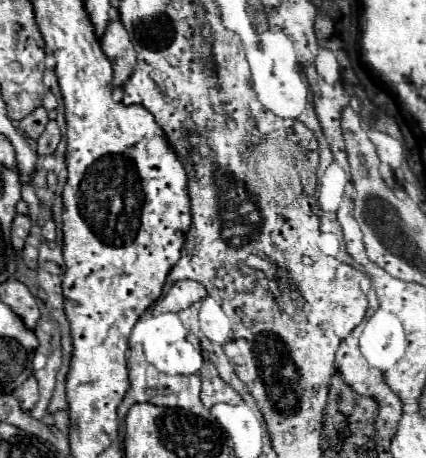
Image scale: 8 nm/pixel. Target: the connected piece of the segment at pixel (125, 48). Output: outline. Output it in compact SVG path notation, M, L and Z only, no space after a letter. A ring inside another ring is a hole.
M118 18L108 22L106 32L100 38L100 44L102 44L104 54L112 62L112 70L114 70L114 80L112 82L114 82L114 86L122 86L128 80L132 68L134 68L136 50L132 46L130 38L128 38L126 28L122 26L122 22Z

